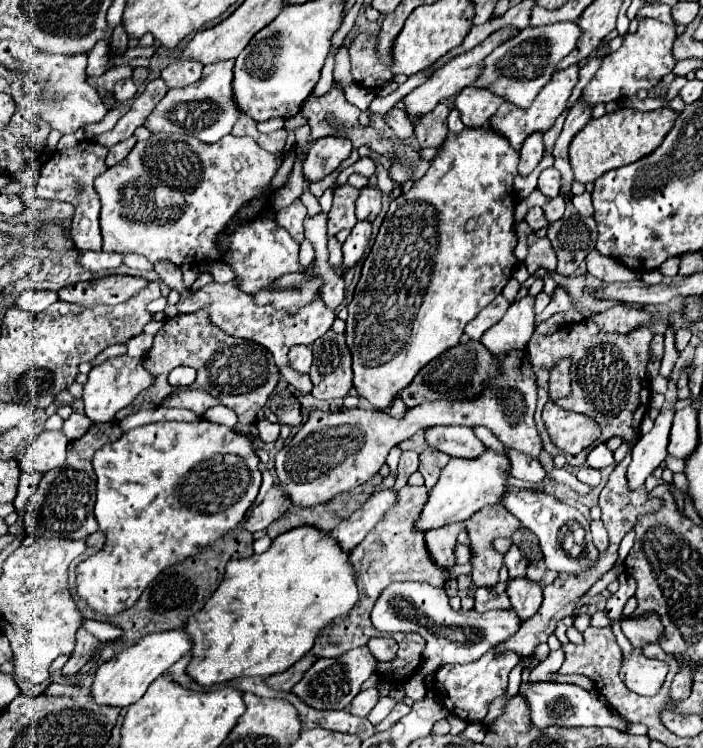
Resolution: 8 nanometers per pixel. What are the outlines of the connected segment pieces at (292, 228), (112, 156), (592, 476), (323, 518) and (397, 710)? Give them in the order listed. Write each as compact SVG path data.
M294 200L288 208L280 210L280 224L290 232L290 236L298 244L305 239L304 219L306 215L307 209L300 200Z
M132 136L132 138L124 140L122 144L116 144L116 146L112 146L112 148L108 150L108 156L106 156L106 166L110 168L110 166L114 166L114 164L122 162L122 160L124 160L124 158L130 154L130 150L134 148L134 144L136 144L136 138Z
M584 466L584 468L580 468L580 472L576 474L576 478L580 480L580 482L584 482L584 484L588 484L588 486L598 486L600 484L600 470L594 470L594 468L588 468L588 466Z
M376 474L374 478L370 478L366 484L350 490L350 492L342 492L338 494L334 500L328 500L322 506L314 506L314 508L298 508L294 506L286 516L282 516L282 520L272 522L266 528L266 534L274 540L276 536L298 528L298 526L312 526L318 528L320 532L328 534L338 522L346 520L354 510L358 510L372 494L374 486L382 482L382 476Z
M400 702L400 704L396 704L396 706L392 708L392 712L390 712L390 714L380 722L380 724L376 724L376 726L374 726L374 728L376 728L376 732L382 732L382 730L390 728L396 720L400 720L402 716L406 716L406 712L410 712L410 708L408 708L406 704L402 704L402 702Z

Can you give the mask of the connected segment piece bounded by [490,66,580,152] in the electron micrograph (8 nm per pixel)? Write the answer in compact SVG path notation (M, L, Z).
M570 66L570 68L554 74L552 80L550 80L550 82L542 88L542 92L536 96L536 100L532 102L532 106L526 108L526 110L520 110L520 108L516 108L516 106L508 104L508 102L500 104L500 108L496 110L496 114L490 118L490 128L492 128L494 132L498 130L500 136L506 136L506 140L510 142L510 146L512 146L516 152L520 152L524 140L526 140L530 134L534 134L534 132L544 134L546 130L552 128L554 120L564 112L564 106L566 106L572 90L574 90L574 86L576 86L576 82L578 82L578 70L580 70L580 66Z

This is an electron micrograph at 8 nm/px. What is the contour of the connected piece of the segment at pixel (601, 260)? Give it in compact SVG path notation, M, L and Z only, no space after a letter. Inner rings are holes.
M592 250L586 258L588 264L588 272L596 278L600 278L602 282L624 282L624 280L636 280L642 274L624 268L620 262L616 262L614 258L602 256L596 250Z

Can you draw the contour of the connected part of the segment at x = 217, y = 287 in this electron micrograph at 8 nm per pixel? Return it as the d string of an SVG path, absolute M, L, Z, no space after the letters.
M156 262L154 270L158 274L158 278L170 288L176 290L180 294L180 302L178 302L178 314L190 314L190 312L198 312L198 310L206 310L210 316L210 324L214 324L216 328L222 328L226 334L234 336L234 338L246 338L252 342L258 342L262 346L266 346L274 360L276 366L280 368L282 378L292 384L296 390L300 390L302 394L310 394L313 389L313 383L310 376L298 374L292 368L288 368L288 350L290 346L294 346L296 342L314 342L316 338L322 336L322 330L328 332L332 322L336 320L336 314L332 310L328 310L324 306L324 302L320 298L316 298L312 304L308 304L306 308L300 310L298 316L288 316L284 312L274 310L272 306L256 306L254 304L254 296L252 294L244 294L242 290L238 290L238 286L234 282L228 284L218 284L218 282L210 282L206 286L202 286L198 292L192 292L190 288L184 286L182 282L182 272L176 264L172 262Z

